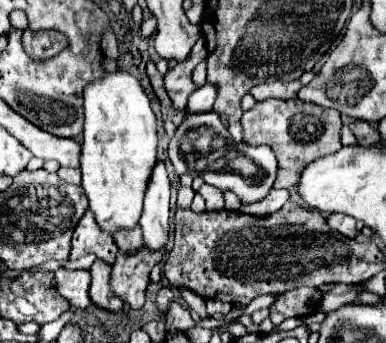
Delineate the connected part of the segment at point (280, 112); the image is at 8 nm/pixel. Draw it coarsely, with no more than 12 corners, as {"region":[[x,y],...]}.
{"region":[[300,99],[244,111],[246,145],[278,159],[274,187],[342,147],[342,117]]}

